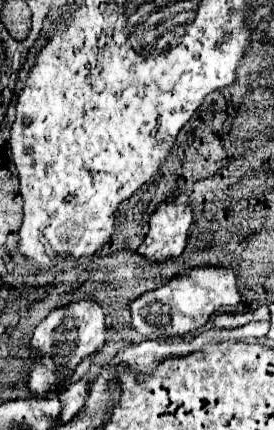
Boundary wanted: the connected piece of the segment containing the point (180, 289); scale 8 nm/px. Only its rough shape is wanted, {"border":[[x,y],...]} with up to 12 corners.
{"border":[[232,268],[172,278],[130,304],[146,340],[192,336],[240,294]]}

